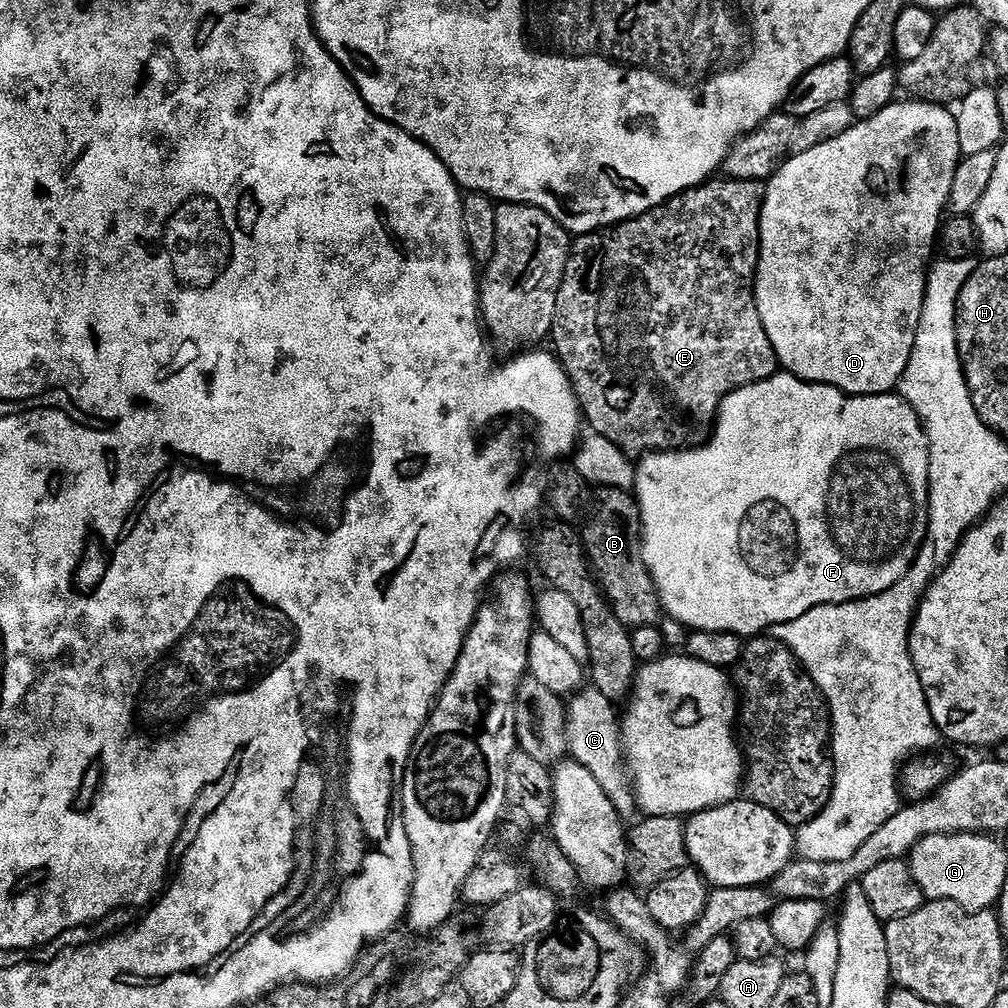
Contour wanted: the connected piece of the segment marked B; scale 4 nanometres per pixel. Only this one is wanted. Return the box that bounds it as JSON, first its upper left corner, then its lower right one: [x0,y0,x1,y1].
[582,487,662,629]

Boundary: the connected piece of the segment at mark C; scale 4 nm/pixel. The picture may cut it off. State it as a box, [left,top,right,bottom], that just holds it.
[567,686,638,822]

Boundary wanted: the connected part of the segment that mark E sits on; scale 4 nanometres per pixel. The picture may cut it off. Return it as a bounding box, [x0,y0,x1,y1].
[550,178,778,458]

